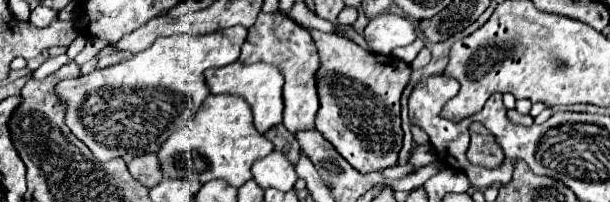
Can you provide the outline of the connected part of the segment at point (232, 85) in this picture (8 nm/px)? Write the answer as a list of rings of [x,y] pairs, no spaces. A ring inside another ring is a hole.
[[[233,62],[233,64],[221,66],[221,68],[205,70],[205,80],[213,94],[239,94],[239,96],[247,98],[247,102],[253,108],[255,128],[261,134],[265,134],[269,128],[281,124],[281,120],[283,120],[283,98],[281,98],[283,76],[279,74],[277,66],[267,66],[267,64],[247,66],[241,62]]]

